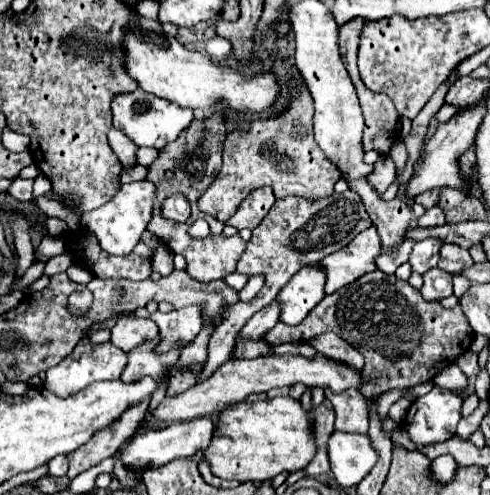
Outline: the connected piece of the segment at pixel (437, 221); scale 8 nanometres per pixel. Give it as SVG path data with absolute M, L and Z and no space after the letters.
M434 206L434 208L430 208L430 210L426 210L426 214L418 220L418 226L422 226L422 228L432 228L432 226L442 226L446 220L444 220L444 212L438 208L438 206Z

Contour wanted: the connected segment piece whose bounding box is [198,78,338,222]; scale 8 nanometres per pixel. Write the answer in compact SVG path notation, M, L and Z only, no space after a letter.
M290 78L286 86L290 90L290 106L286 112L268 120L254 120L250 124L250 130L242 134L230 132L226 136L222 170L216 176L214 184L198 200L200 212L226 222L236 212L244 196L262 186L270 186L276 198L300 196L318 200L328 198L334 192L334 184L338 182L338 168L326 158L324 152L320 152L314 140L312 98L306 88L298 86L294 78Z

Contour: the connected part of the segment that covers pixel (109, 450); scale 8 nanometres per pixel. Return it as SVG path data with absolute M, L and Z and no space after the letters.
M152 396L142 398L138 404L132 404L128 412L124 412L118 420L114 420L110 426L98 430L84 446L68 454L68 478L76 478L80 472L100 464L102 460L116 454L116 450L136 432L138 424L144 420L144 414L150 406Z

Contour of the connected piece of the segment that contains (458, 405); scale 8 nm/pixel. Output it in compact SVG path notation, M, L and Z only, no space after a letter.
M434 384L434 388L416 398L404 420L404 428L416 444L436 444L454 438L462 418L464 396Z

